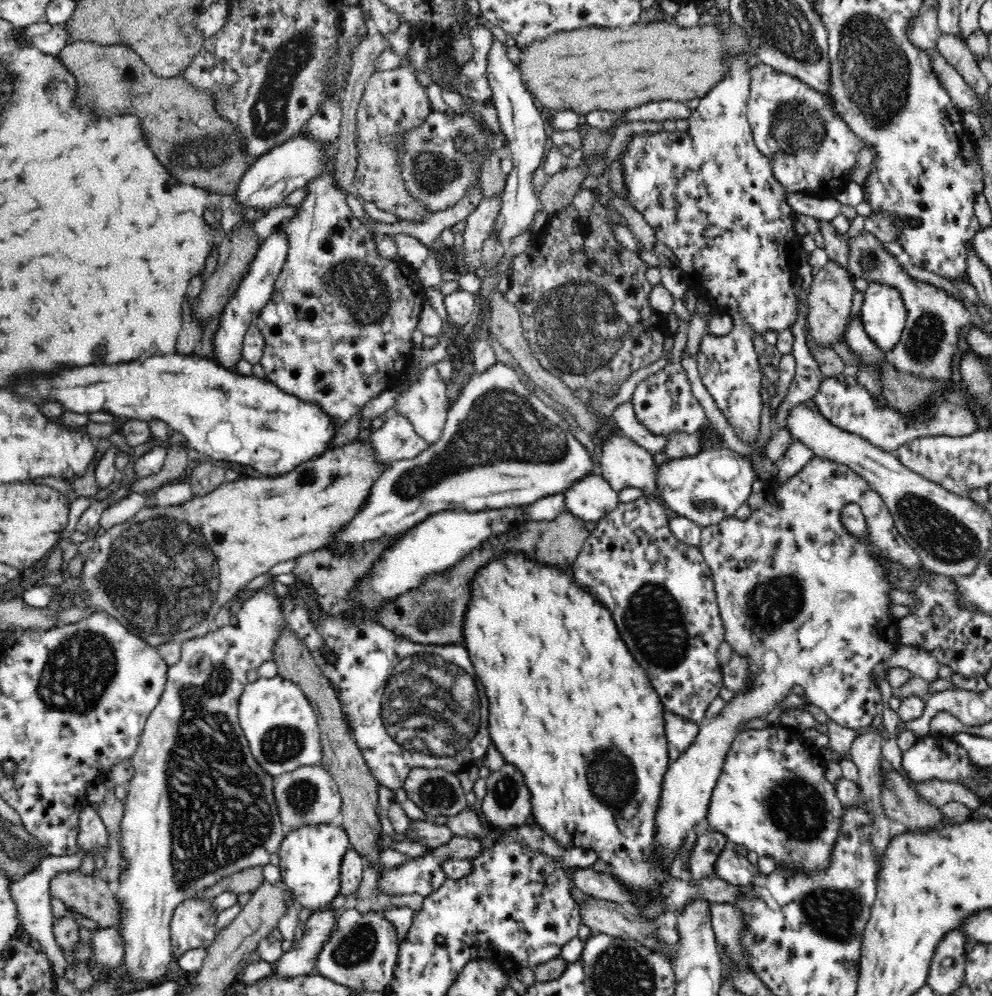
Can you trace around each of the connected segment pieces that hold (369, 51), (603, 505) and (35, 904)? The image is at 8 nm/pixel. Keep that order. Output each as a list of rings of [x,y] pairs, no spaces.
[[[368,34],[368,38],[358,46],[356,50],[356,58],[352,58],[352,74],[348,78],[348,88],[344,92],[344,122],[342,122],[342,132],[340,132],[340,140],[338,140],[338,154],[336,158],[340,160],[340,166],[336,166],[336,172],[338,174],[338,180],[340,180],[340,186],[344,186],[346,194],[354,192],[354,180],[356,180],[356,168],[358,168],[358,122],[356,122],[356,110],[360,108],[360,102],[362,102],[362,96],[366,92],[366,86],[368,86],[368,80],[370,76],[376,72],[376,66],[378,66],[378,58],[382,56],[384,50],[390,50],[384,34]]]
[[[588,476],[570,490],[564,492],[566,510],[572,516],[578,516],[582,522],[598,524],[604,516],[614,512],[618,502],[618,492],[604,476]]]
[[[78,852],[78,854],[72,854],[72,858],[56,858],[56,856],[52,856],[52,854],[46,854],[46,856],[40,860],[40,866],[38,866],[38,868],[34,868],[32,872],[28,872],[26,876],[22,876],[20,880],[16,880],[16,882],[12,884],[12,894],[14,894],[14,900],[16,900],[18,906],[20,906],[20,918],[22,918],[24,930],[28,932],[28,940],[30,940],[32,944],[36,944],[36,946],[52,960],[52,968],[54,968],[54,972],[56,972],[58,978],[64,976],[68,958],[66,958],[64,950],[60,948],[60,944],[56,942],[56,934],[54,934],[54,922],[56,922],[56,918],[52,916],[52,908],[50,908],[50,904],[52,904],[52,902],[50,902],[50,900],[52,900],[52,898],[50,898],[50,894],[52,894],[50,884],[52,884],[54,876],[56,876],[58,872],[78,870],[80,860],[84,858],[84,854],[86,854],[86,852]]]

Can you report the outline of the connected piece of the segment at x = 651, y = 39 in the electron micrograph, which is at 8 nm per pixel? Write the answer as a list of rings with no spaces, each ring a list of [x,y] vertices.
[[[638,22],[636,26],[616,30],[608,30],[604,26],[586,26],[570,32],[554,32],[544,40],[532,40],[520,48],[520,72],[526,88],[546,108],[546,112],[570,110],[578,116],[586,116],[594,110],[606,110],[618,114],[648,102],[702,100],[716,84],[722,82],[722,76],[726,74],[726,66],[722,66],[722,52],[726,48],[736,48],[736,52],[752,52],[750,42],[738,24],[732,26],[732,34],[718,34],[718,28],[712,26],[712,22],[708,26],[694,26],[688,30],[680,30],[676,22]]]

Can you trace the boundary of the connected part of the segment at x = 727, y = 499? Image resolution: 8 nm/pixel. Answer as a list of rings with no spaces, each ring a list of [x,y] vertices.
[[[728,448],[700,450],[694,456],[674,456],[674,458],[670,458],[668,464],[658,464],[658,466],[654,464],[652,476],[654,476],[654,484],[656,484],[656,488],[652,490],[654,498],[658,498],[672,512],[676,512],[678,518],[686,518],[686,520],[694,522],[696,526],[700,524],[700,526],[704,526],[704,530],[708,530],[708,526],[720,526],[720,522],[724,522],[724,518],[734,518],[738,508],[746,504],[746,500],[752,492],[752,482],[756,480],[756,472],[750,466],[750,462],[736,450],[728,450]]]

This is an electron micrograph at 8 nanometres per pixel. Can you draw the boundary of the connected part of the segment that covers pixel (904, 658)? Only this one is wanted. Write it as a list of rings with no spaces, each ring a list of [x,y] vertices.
[[[898,644],[896,648],[898,650],[888,660],[886,676],[892,668],[900,666],[900,668],[910,670],[912,676],[924,678],[926,682],[934,682],[934,680],[940,678],[940,666],[942,664],[938,664],[938,660],[930,652],[924,652],[924,650],[914,648],[914,646],[904,646],[904,644]]]

